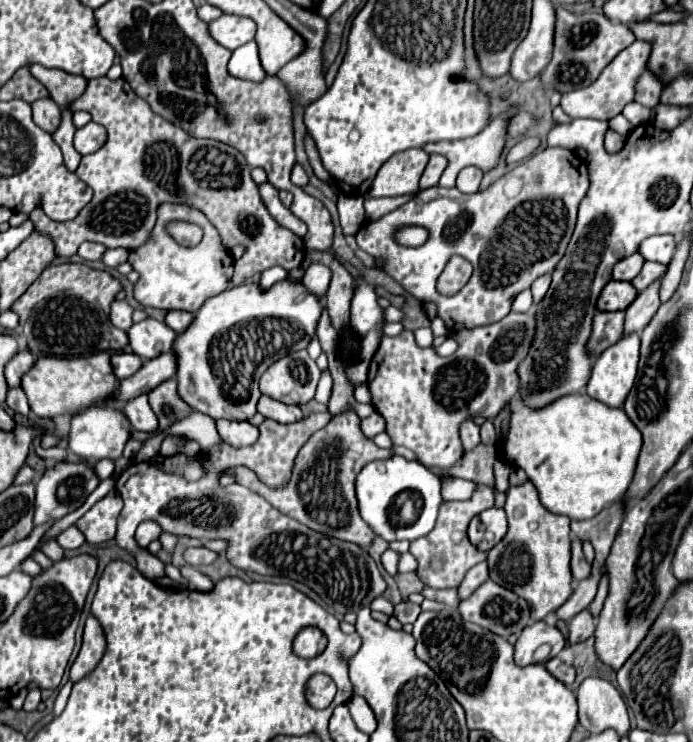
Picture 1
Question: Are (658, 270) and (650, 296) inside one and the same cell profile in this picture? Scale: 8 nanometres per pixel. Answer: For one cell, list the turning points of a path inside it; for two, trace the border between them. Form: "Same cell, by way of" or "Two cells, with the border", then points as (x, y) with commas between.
Two cells, with the border (639, 292), (646, 290), (646, 288), (648, 288), (648, 286), (651, 286), (654, 282), (660, 281)

